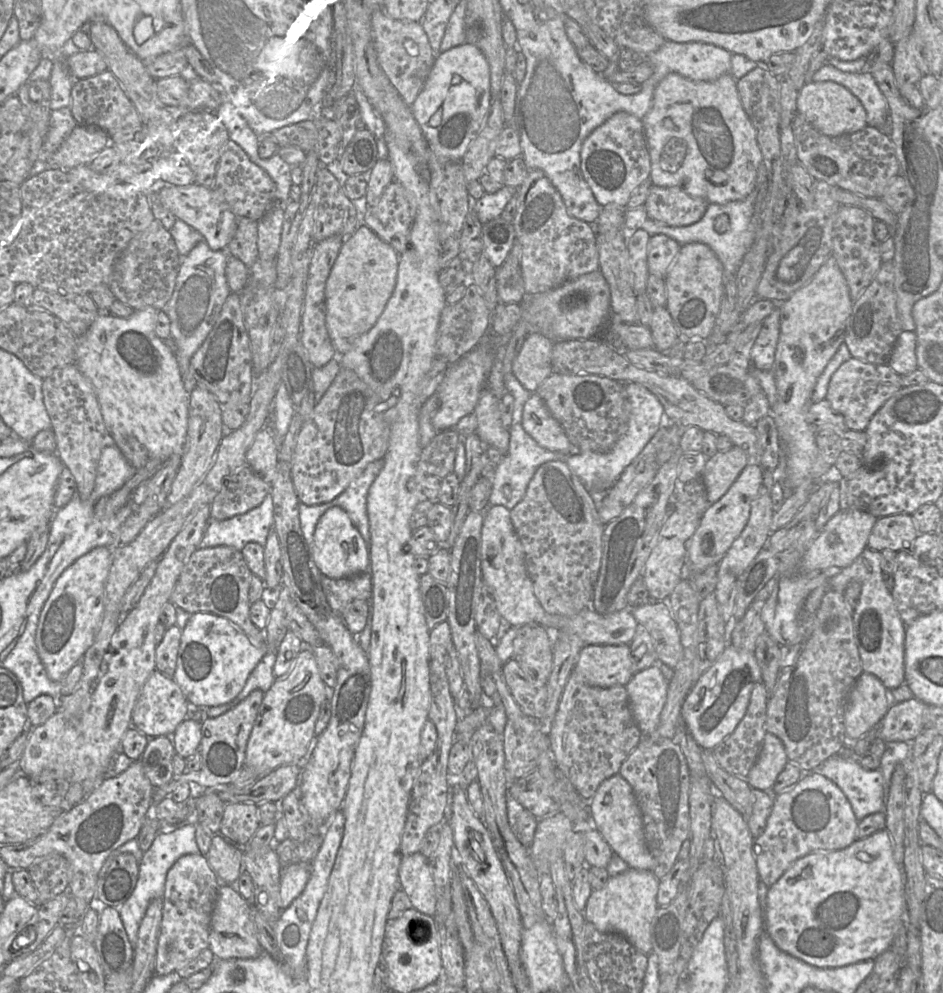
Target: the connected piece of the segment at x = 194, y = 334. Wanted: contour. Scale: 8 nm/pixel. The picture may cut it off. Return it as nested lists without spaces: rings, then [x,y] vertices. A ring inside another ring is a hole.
[[[181,219],[175,220],[170,230],[180,254],[180,266],[175,288],[169,301],[162,309],[170,320],[171,337],[175,341],[175,357],[181,372],[186,391],[190,394],[197,385],[190,371],[190,360],[213,328],[224,302],[231,293],[225,275],[227,260],[219,250],[205,247],[202,235]],[[189,252],[190,256],[183,257]]]

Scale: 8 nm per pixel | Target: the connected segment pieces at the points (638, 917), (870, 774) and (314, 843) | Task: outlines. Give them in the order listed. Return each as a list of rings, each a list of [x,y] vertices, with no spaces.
[[[629,868],[610,876],[602,889],[593,890],[583,912],[585,919],[600,932],[621,934],[638,951],[649,955],[652,952],[652,920],[658,909],[658,889],[659,880],[652,871]]]
[[[836,754],[804,774],[812,773],[817,773],[830,779],[843,791],[858,821],[876,812],[885,811],[886,790],[883,775],[879,769],[867,770],[860,765],[858,759],[854,756]]]
[[[313,834],[303,841],[287,837],[274,843],[274,849],[283,868],[296,863],[310,864],[316,857],[322,842],[322,834]]]

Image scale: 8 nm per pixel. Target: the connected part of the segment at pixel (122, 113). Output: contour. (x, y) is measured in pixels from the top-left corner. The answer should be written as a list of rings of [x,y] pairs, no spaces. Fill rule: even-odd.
[[[110,70],[75,81],[72,88],[71,111],[78,125],[104,130],[109,135],[112,145],[132,140],[145,125],[120,81]]]

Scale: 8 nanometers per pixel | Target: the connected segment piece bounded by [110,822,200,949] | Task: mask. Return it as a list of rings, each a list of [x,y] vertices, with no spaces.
[[[186,823],[171,833],[158,833],[152,846],[146,852],[141,851],[137,839],[132,839],[113,851],[110,856],[117,857],[123,853],[132,854],[139,863],[139,878],[136,887],[130,898],[119,908],[125,931],[135,949],[140,923],[150,902],[156,898],[163,898],[167,873],[170,868],[184,855],[200,854],[196,842],[196,823]]]

